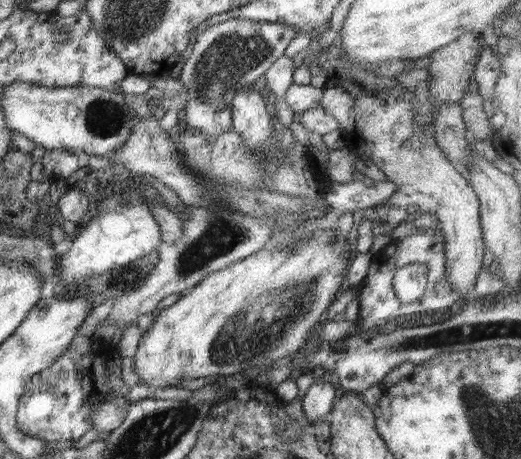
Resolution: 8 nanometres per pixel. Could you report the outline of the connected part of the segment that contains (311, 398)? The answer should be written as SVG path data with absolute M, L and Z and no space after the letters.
M313 382L302 397L303 412L311 424L325 421L341 390L335 382Z

